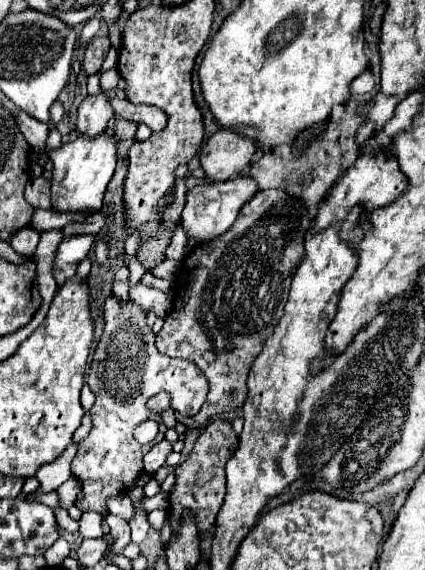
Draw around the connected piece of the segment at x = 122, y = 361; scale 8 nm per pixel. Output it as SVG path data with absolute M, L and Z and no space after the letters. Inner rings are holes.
M109 296L103 306L103 316L105 330L95 348L87 376L87 384L95 392L95 404L91 408L93 428L87 438L79 442L77 456L71 462L71 472L83 488L83 498L75 500L75 506L81 512L93 510L99 514L109 512L107 500L111 496L123 494L135 484L145 472L145 452L165 438L167 428L161 422L161 416L147 408L147 400L157 392L169 392L172 408L192 416L199 412L207 396L207 380L193 362L173 360L155 348L155 334L147 328L143 310L135 310L131 302L121 306L115 296ZM145 420L155 420L159 424L159 434L151 444L143 446L135 440L133 432Z

